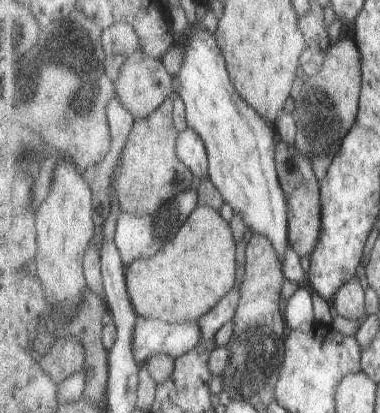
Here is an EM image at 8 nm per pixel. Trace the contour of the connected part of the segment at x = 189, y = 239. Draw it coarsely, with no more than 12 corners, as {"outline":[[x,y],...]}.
{"outline":[[200,205],[128,271],[138,312],[199,321],[237,286],[232,223]]}

